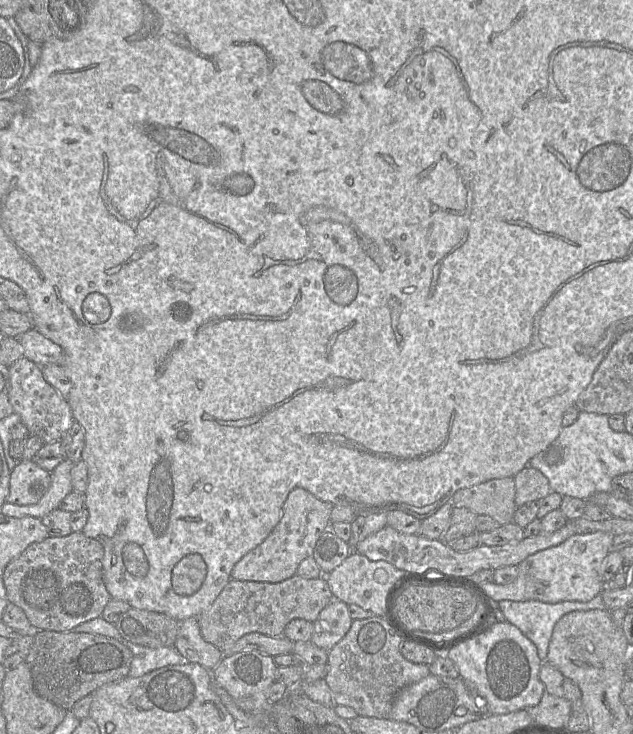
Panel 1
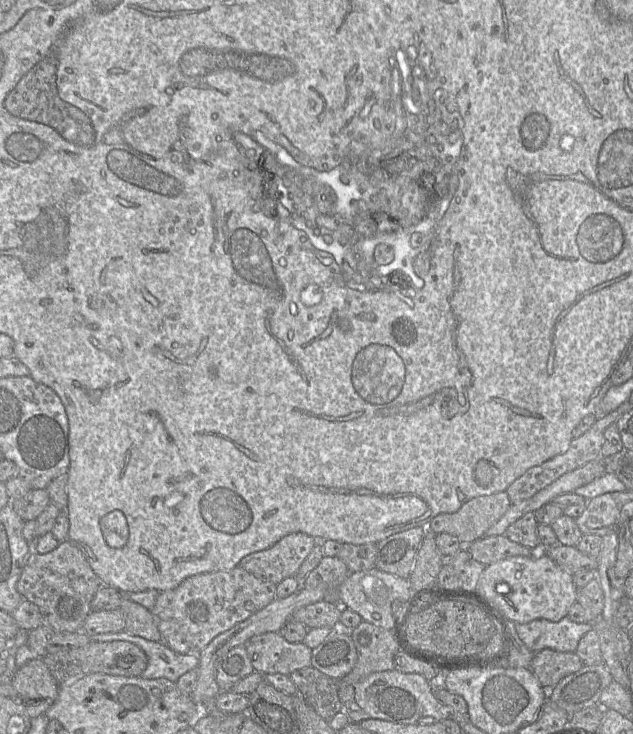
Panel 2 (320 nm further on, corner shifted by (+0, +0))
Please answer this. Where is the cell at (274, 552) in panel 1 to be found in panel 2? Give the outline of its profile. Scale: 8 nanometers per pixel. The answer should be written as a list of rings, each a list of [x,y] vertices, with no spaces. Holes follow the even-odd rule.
[[[303,532],[291,533],[267,549],[246,555],[238,566],[277,585],[296,574],[316,541]]]

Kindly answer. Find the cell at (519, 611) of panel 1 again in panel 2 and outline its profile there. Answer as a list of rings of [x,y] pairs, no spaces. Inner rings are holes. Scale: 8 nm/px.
[[[567,616],[558,622],[536,619],[515,625],[519,638],[533,653],[545,648],[560,652],[575,652],[582,636],[591,629],[593,623],[575,623]]]

